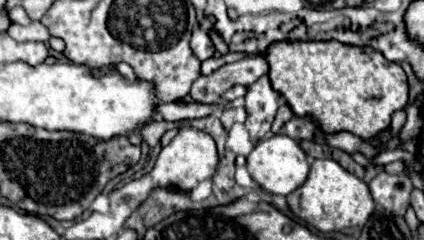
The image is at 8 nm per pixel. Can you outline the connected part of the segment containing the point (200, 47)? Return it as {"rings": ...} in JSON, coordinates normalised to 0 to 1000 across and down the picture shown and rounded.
{"rings":[[[462,121],[462,129],[453,138],[448,196],[453,196],[458,229],[462,229],[472,254],[486,254],[486,246],[505,238],[505,213],[509,213],[505,188],[500,188],[500,171],[495,171],[495,154],[491,154],[486,129],[476,129],[476,121]]]}

